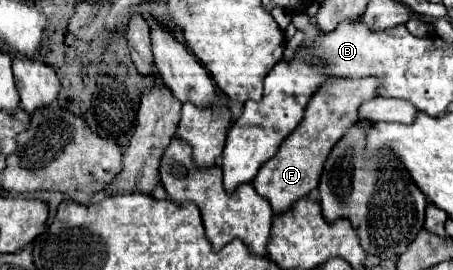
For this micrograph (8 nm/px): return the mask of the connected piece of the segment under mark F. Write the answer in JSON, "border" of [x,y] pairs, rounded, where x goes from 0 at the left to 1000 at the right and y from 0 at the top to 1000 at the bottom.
{"border":[[[733,289],[720,296],[720,311],[689,356],[662,467],[618,533],[609,578],[596,585],[570,630],[556,674],[565,711],[596,748],[609,793],[636,778],[653,741],[680,726],[702,689],[715,600],[733,541],[781,459],[781,444],[790,452],[795,385],[830,363],[830,319],[834,319],[830,289],[786,289],[786,296]]]}

